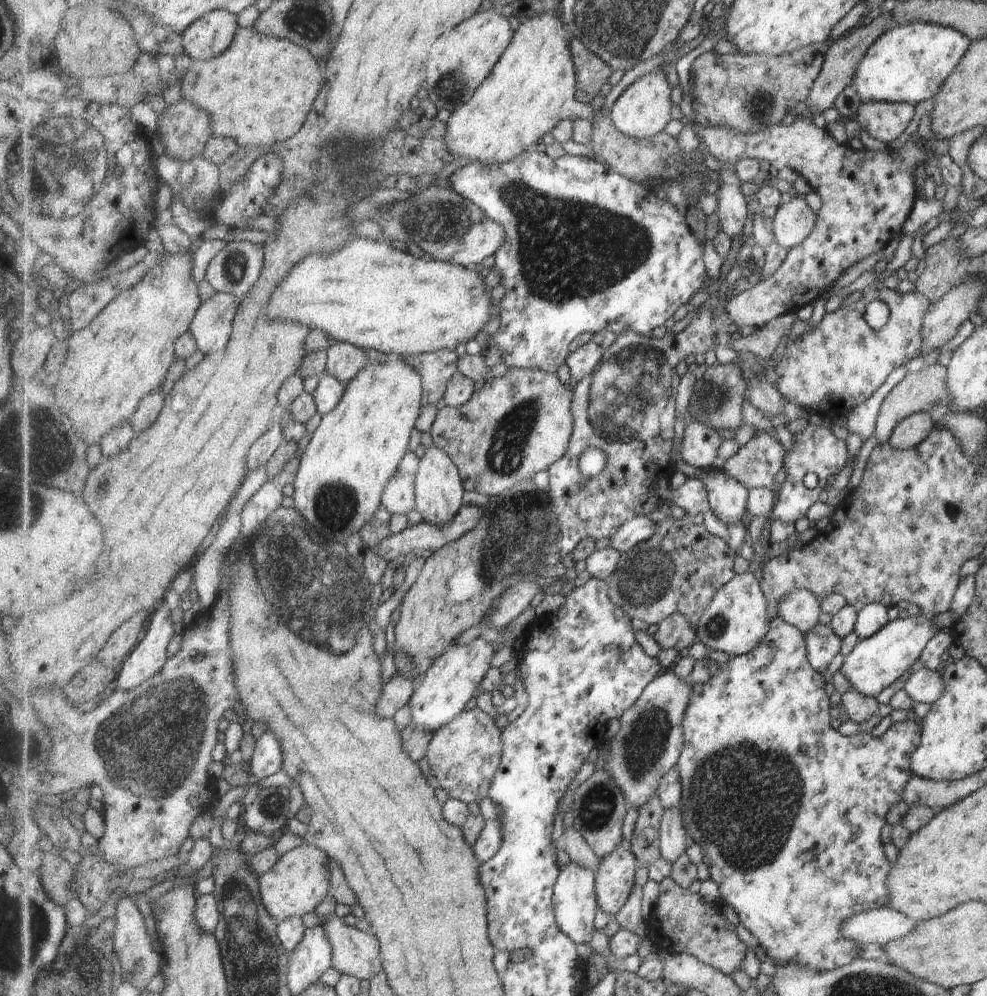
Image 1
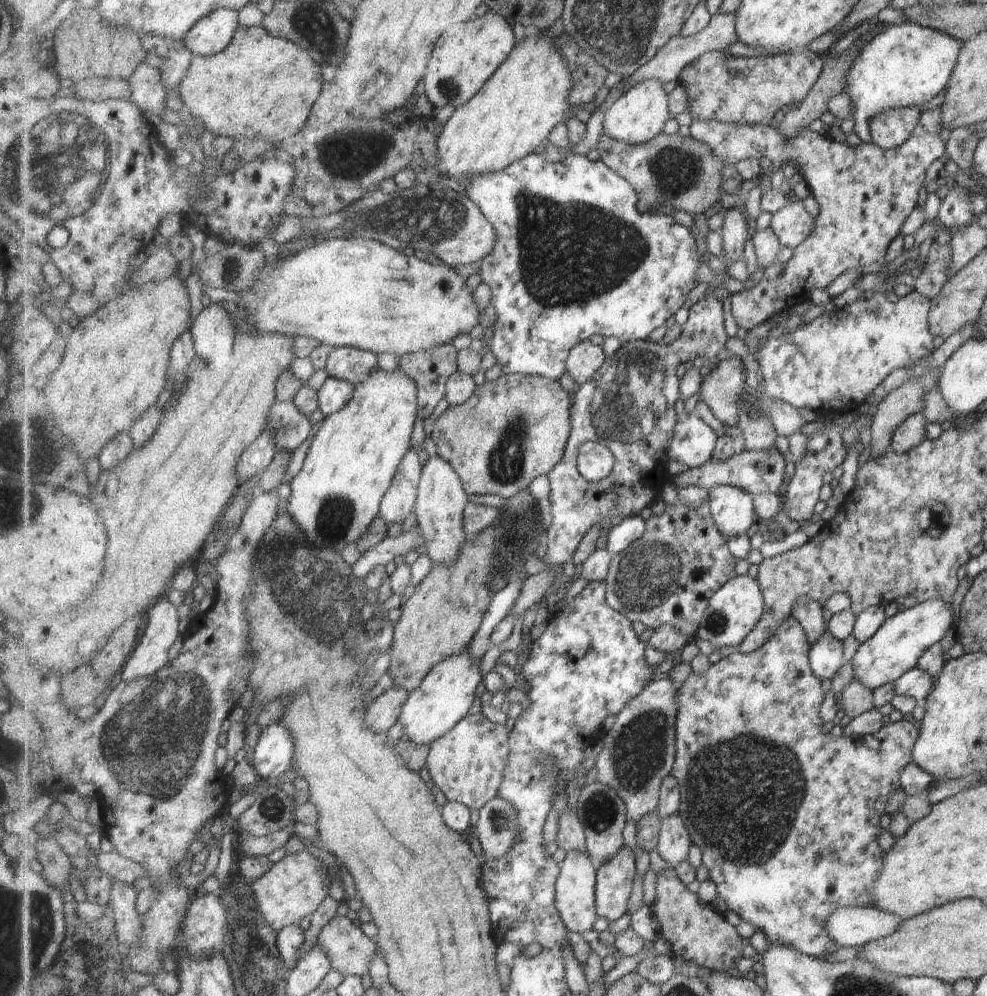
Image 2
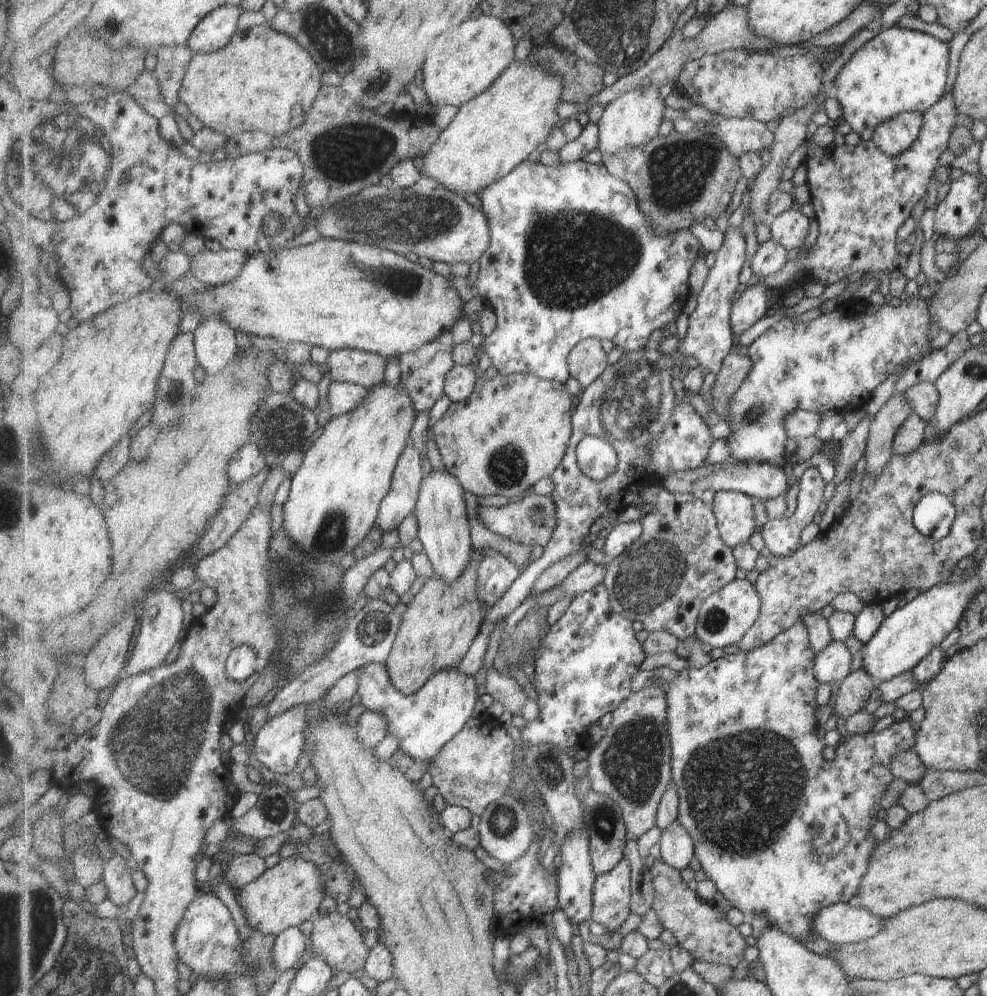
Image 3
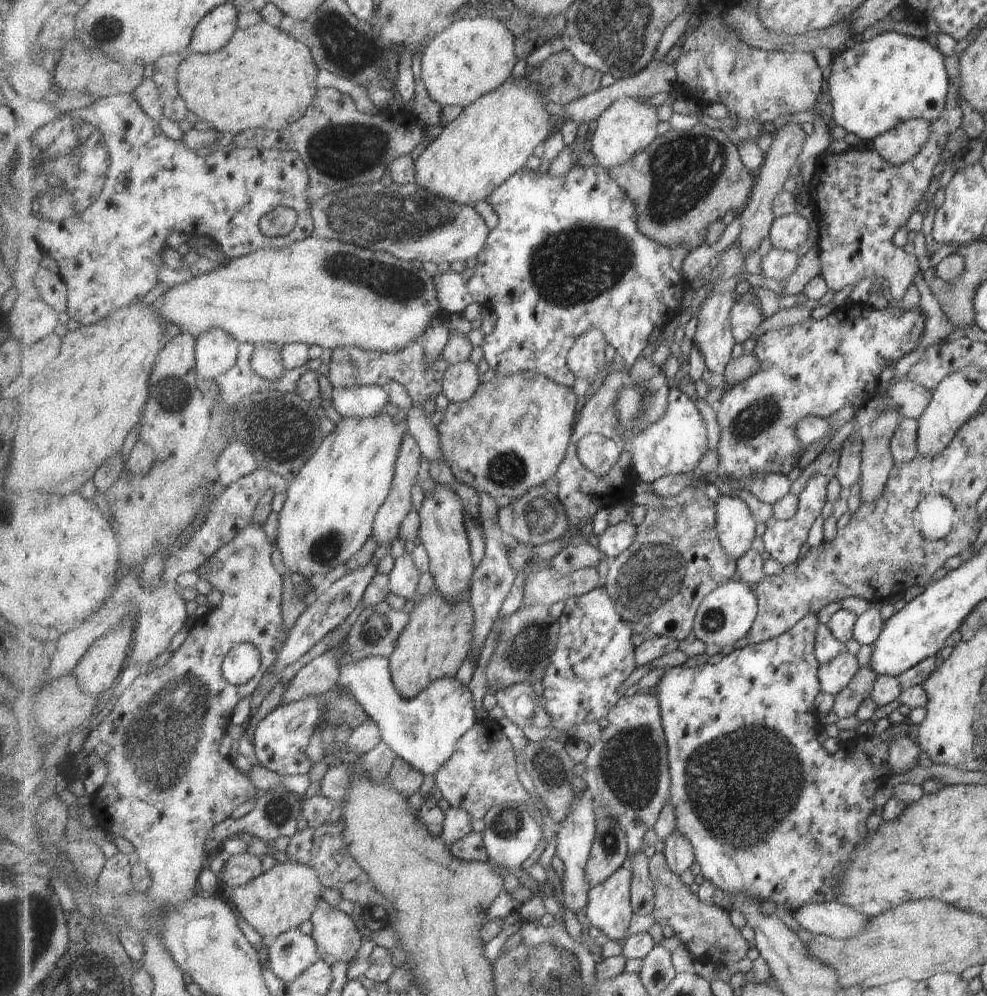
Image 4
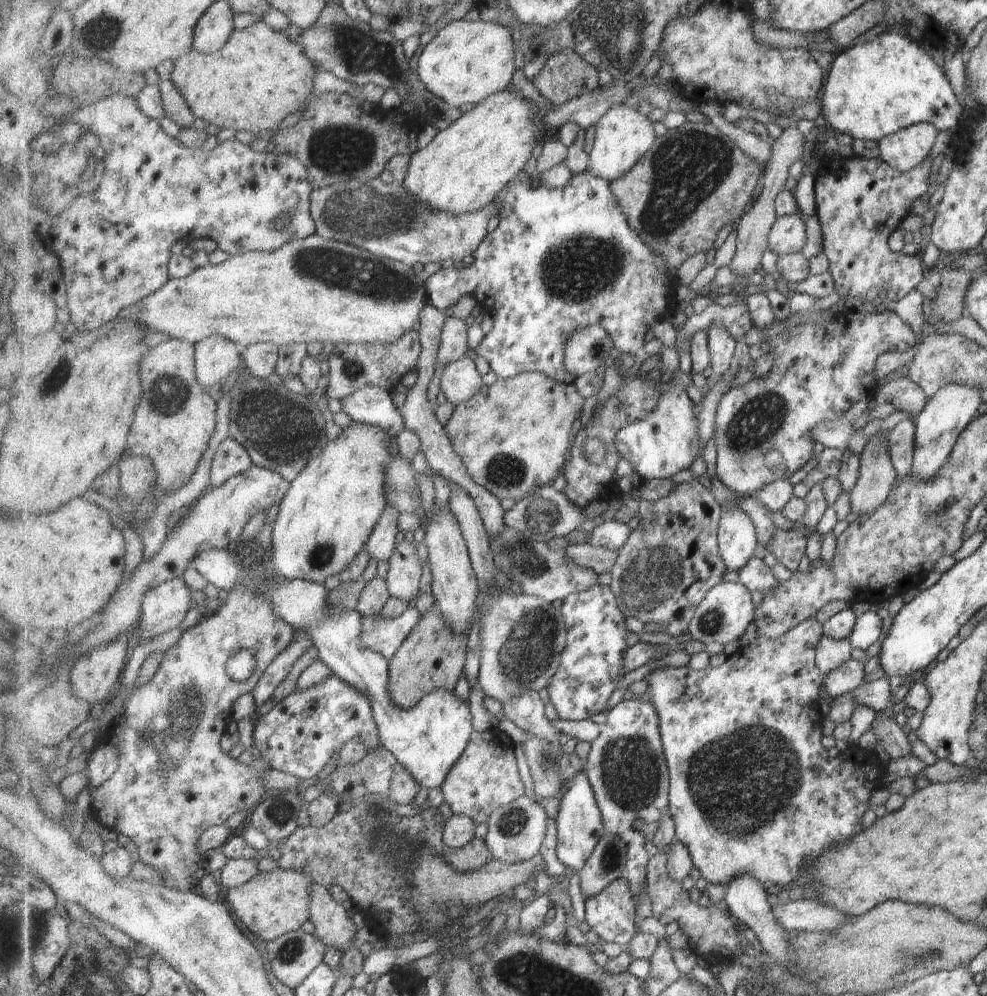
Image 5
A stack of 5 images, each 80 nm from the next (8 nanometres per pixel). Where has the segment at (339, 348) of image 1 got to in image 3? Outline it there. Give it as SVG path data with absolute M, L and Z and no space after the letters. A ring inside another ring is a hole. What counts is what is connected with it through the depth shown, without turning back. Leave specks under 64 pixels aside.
M337 349L330 351L328 358L332 381L355 383L368 389L385 383L385 357L382 354L359 349Z

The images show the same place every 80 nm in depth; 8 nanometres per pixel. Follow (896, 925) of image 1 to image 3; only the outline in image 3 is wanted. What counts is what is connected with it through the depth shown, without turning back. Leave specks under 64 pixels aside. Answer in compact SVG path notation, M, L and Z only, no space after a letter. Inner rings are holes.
M835 903L822 908L814 918L814 930L817 936L827 940L829 945L855 944L874 937L883 930L884 920L865 907L853 903Z

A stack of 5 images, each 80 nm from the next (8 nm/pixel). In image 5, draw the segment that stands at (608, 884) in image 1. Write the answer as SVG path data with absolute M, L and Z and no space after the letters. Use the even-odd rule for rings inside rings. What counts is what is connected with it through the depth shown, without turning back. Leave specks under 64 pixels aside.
M628 879L611 883L598 895L585 898L585 919L590 928L605 942L615 942L626 949L638 932L639 916L635 914L635 902Z

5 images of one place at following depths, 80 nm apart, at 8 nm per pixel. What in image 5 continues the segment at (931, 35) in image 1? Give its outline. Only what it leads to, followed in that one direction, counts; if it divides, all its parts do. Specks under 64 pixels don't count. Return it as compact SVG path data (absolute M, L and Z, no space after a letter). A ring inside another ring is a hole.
M883 32L864 43L855 43L842 51L830 64L827 84L821 95L819 125L847 134L853 140L877 142L910 124L927 123L938 131L955 128L961 108L951 91L942 67L937 66L921 45L899 33Z

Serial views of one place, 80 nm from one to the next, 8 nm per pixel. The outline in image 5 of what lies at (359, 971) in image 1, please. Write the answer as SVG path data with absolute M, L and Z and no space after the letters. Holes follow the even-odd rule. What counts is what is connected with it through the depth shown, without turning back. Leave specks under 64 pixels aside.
M312 882L310 921L315 926L315 936L326 947L340 952L356 948L353 940L357 926L341 903L335 902L327 887Z

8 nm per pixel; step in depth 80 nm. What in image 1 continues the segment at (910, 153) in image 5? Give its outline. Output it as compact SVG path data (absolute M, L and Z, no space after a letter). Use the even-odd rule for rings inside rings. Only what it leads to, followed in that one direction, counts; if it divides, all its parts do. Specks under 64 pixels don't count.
M899 101L860 102L854 120L861 131L881 141L888 148L888 142L897 138L913 116L914 105Z

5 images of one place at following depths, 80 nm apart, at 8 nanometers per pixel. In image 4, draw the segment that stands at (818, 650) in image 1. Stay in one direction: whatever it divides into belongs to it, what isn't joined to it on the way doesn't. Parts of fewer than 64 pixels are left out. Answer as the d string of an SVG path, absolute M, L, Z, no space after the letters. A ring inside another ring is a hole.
M847 650L841 651L826 663L819 663L818 679L823 692L832 695L839 692L852 679L858 668L857 660Z

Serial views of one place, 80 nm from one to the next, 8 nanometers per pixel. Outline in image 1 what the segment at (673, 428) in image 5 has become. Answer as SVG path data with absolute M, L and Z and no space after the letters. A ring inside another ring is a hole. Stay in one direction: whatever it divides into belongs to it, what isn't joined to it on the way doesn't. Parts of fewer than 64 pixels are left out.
M697 419L682 428L682 457L694 467L711 469L720 461L718 452L724 443L718 431L707 426L702 419Z

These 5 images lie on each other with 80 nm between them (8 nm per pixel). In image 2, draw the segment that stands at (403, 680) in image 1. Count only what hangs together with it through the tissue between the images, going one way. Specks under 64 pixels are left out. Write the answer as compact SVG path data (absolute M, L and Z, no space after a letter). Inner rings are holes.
M395 684L371 702L366 714L366 723L375 732L387 731L400 718L403 705L409 698L410 690Z

